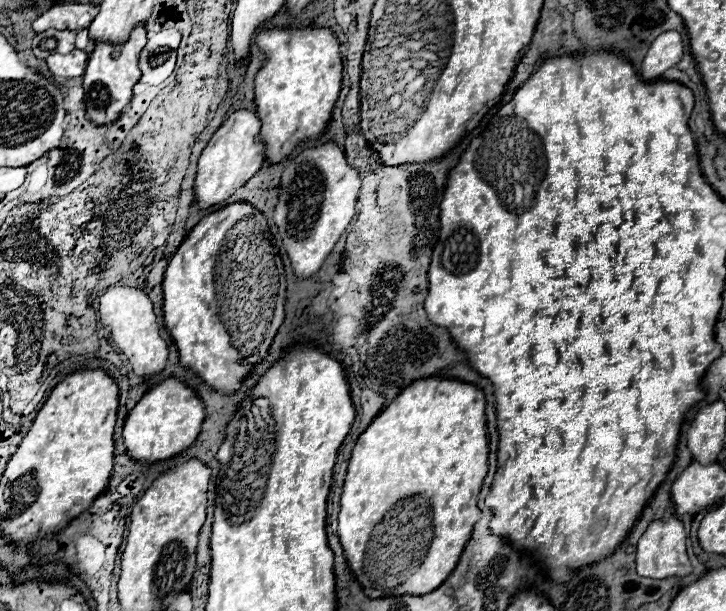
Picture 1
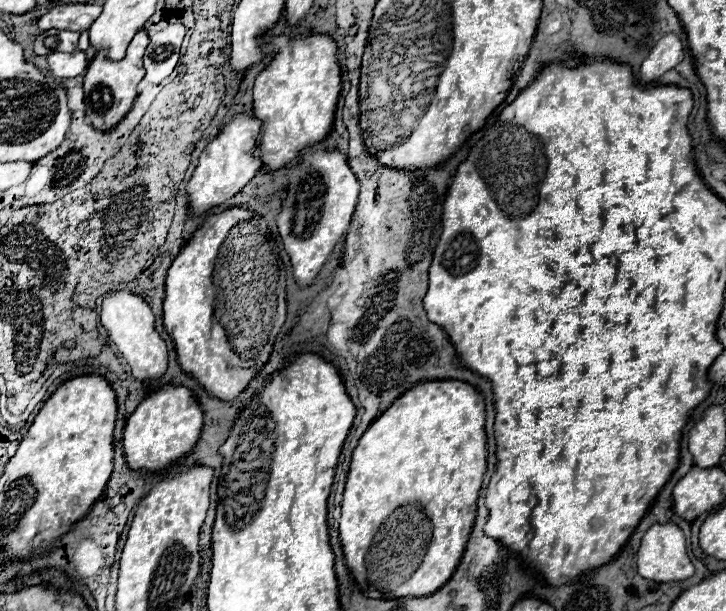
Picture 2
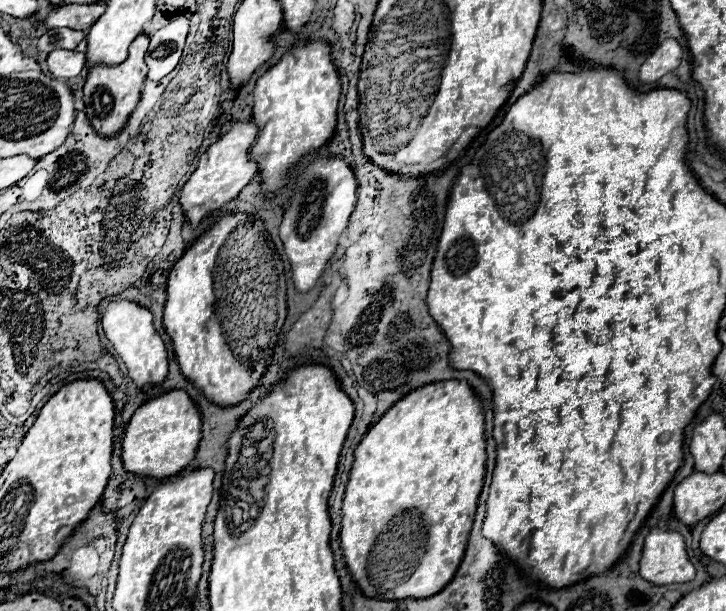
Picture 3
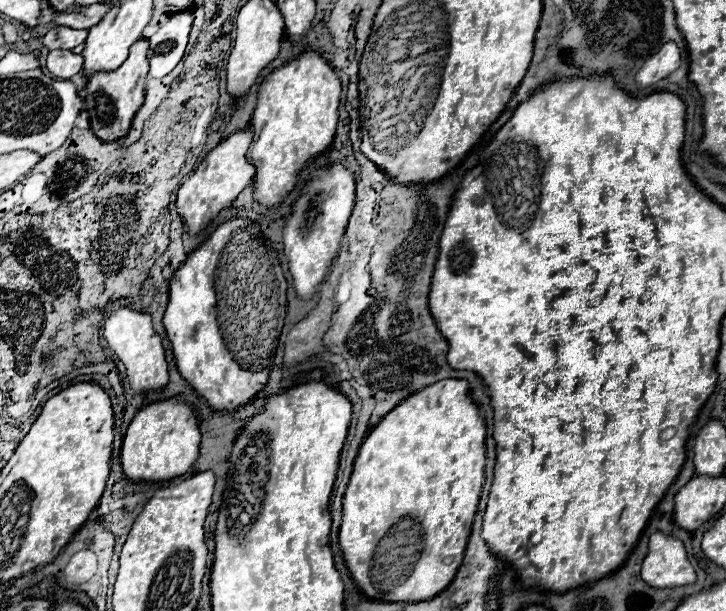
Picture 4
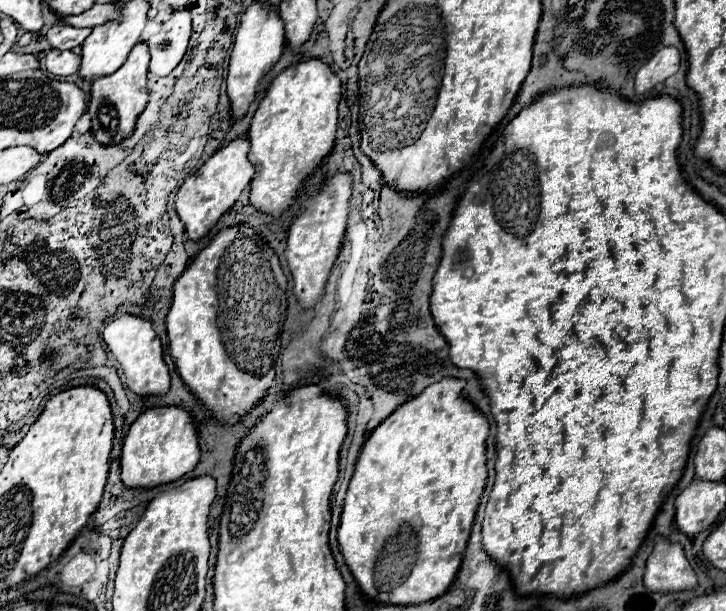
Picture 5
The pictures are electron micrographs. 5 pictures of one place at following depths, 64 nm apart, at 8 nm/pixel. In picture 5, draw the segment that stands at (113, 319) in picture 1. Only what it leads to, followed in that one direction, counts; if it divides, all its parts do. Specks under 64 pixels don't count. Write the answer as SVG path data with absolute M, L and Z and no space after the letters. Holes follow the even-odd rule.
M118 314L116 320L108 322L106 328L102 330L102 338L110 352L116 356L124 370L124 378L128 388L134 394L146 396L146 394L166 394L170 388L170 374L168 366L164 362L164 352L162 352L162 342L152 330L152 322L146 318L138 318L134 314Z

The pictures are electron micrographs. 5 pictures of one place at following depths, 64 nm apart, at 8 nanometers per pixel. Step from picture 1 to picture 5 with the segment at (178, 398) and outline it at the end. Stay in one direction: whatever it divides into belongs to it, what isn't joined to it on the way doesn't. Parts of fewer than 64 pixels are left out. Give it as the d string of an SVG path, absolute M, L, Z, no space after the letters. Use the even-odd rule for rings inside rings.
M160 406L142 412L130 426L120 456L122 482L130 488L154 488L158 484L174 482L192 472L200 460L198 432L192 416L178 406Z

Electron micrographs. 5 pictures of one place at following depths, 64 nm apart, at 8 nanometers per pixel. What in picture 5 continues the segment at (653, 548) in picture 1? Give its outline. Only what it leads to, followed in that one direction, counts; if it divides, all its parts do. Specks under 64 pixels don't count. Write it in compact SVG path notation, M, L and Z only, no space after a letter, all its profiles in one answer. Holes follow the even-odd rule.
M654 538L654 550L646 560L644 586L650 592L680 592L696 588L698 580L680 544Z

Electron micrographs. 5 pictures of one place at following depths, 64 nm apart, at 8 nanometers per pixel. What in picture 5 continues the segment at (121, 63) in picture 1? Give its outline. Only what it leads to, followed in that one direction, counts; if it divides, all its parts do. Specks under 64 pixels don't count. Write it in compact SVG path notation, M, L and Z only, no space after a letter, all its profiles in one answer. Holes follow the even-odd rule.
M140 42L130 50L126 62L122 64L122 68L118 68L118 72L92 80L86 112L92 116L92 134L96 136L98 142L116 144L132 134L136 118L140 116L140 112L146 108L148 102L148 90L146 90L148 62L150 62L148 44Z

